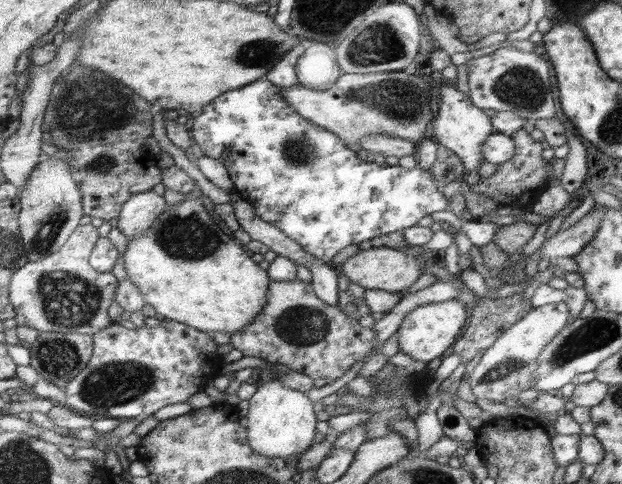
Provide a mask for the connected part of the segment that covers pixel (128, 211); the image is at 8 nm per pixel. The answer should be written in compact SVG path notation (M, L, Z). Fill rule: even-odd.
M154 191L136 193L124 204L113 224L130 240L136 233L148 229L167 206L166 200Z

